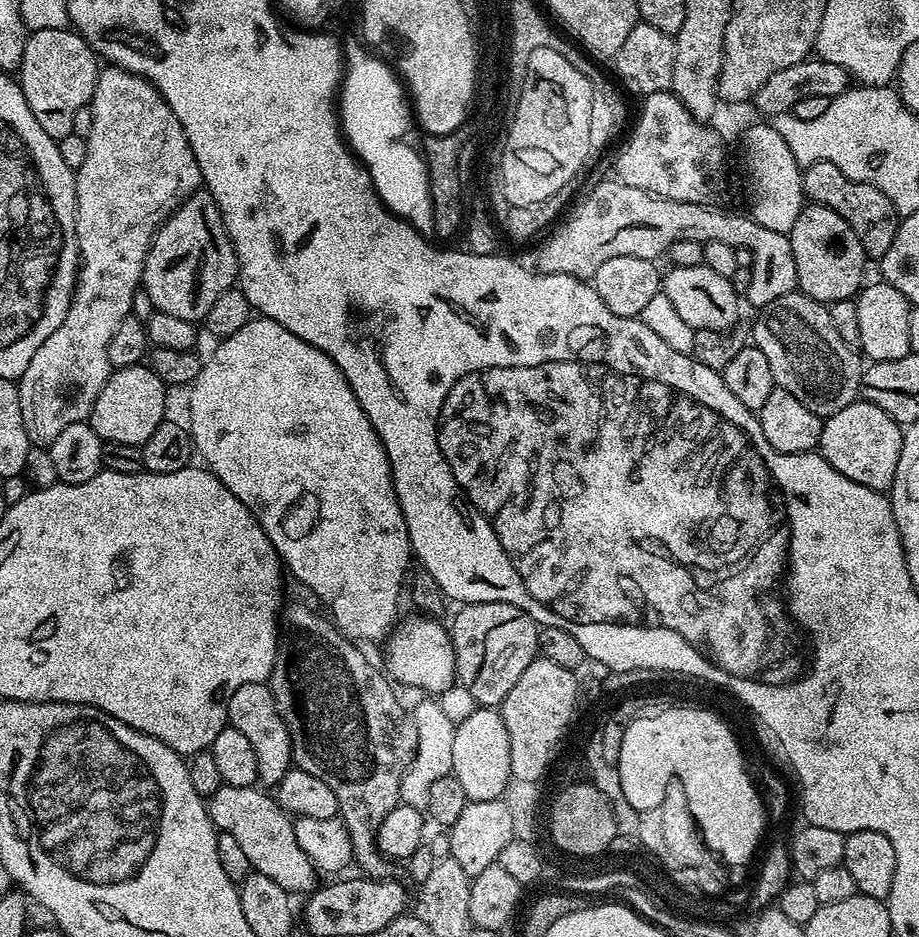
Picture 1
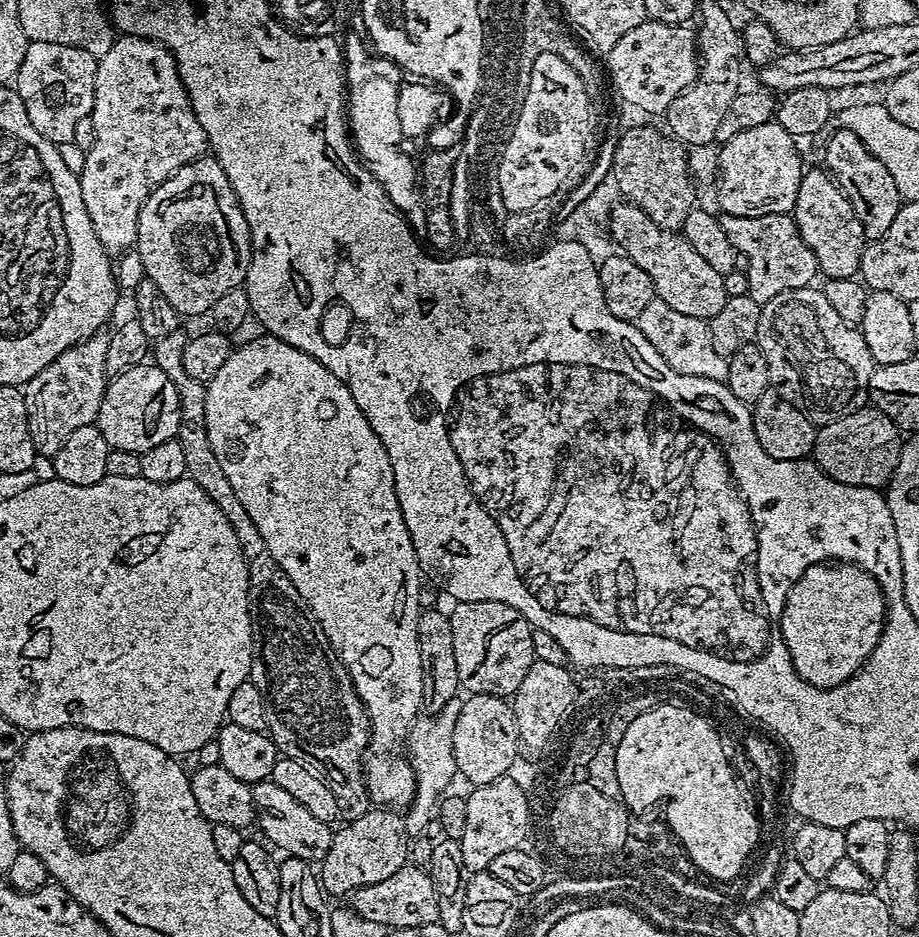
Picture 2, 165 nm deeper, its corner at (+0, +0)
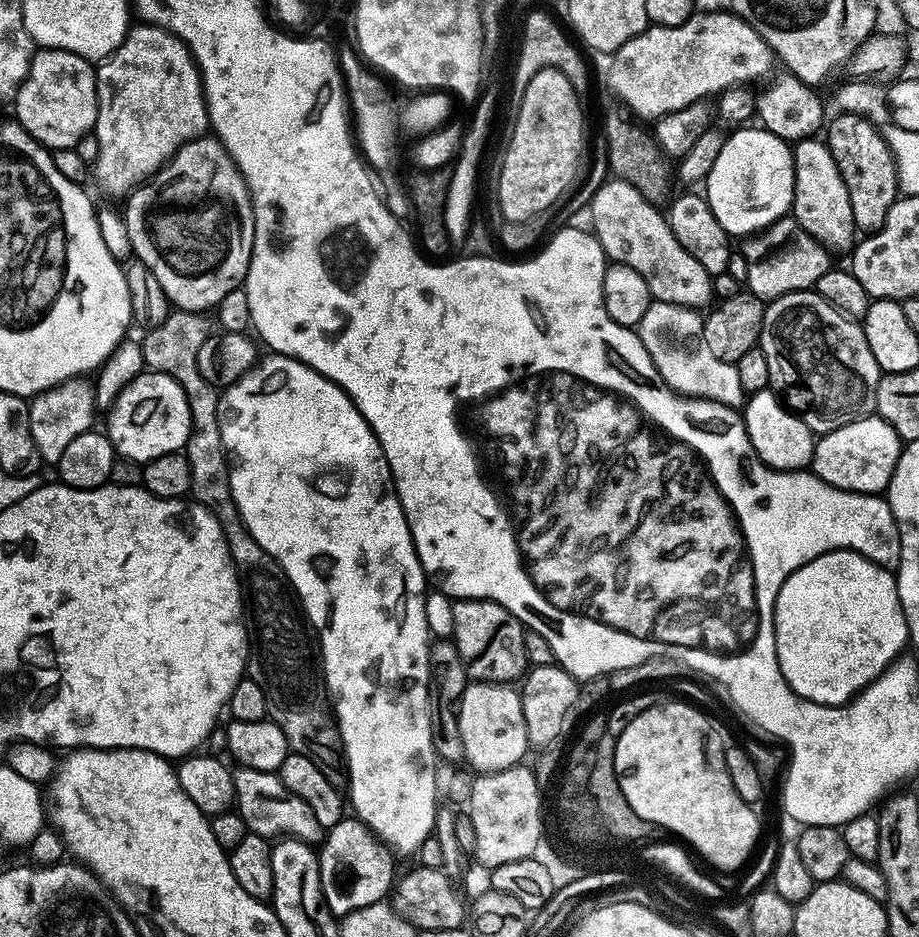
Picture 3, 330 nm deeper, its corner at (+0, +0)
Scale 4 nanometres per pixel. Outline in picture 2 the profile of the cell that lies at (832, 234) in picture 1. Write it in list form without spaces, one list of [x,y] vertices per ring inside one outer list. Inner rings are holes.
[[[817,166],[803,173],[798,186],[794,219],[806,246],[816,259],[817,269],[827,279],[853,278],[860,271],[860,259],[866,247],[866,237],[854,206],[846,202],[840,187],[832,181],[823,167]]]

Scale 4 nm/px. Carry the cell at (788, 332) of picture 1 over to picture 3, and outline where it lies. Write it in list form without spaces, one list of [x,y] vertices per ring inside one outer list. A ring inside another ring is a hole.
[[[815,290],[791,292],[771,301],[764,309],[758,346],[766,358],[771,391],[807,424],[813,434],[838,430],[838,426],[858,422],[876,412],[876,391],[882,373],[878,362],[874,362],[874,353],[870,351],[870,342],[866,342],[863,327],[834,310],[834,306]]]

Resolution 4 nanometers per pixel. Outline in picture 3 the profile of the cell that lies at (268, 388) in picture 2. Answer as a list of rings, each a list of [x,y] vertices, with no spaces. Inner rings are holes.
[[[268,354],[268,357],[264,356],[263,360],[250,368],[240,380],[223,389],[218,402],[218,422],[222,430],[224,451],[230,457],[230,490],[236,509],[240,511],[240,519],[247,526],[248,533],[254,538],[254,542],[258,542],[258,546],[262,546],[262,550],[266,550],[266,554],[270,554],[270,558],[274,558],[274,562],[282,566],[282,570],[288,575],[288,580],[292,584],[295,599],[307,623],[311,627],[313,624],[317,634],[320,635],[318,660],[322,665],[322,684],[326,692],[332,695],[333,710],[331,708],[331,711],[334,713],[338,744],[342,749],[342,764],[346,769],[346,784],[348,780],[349,792],[347,795],[350,797],[351,811],[353,808],[356,811],[353,812],[355,819],[363,822],[376,840],[391,849],[393,853],[419,853],[423,842],[428,836],[433,835],[438,807],[438,795],[435,788],[438,757],[431,732],[431,698],[428,696],[431,650],[430,633],[424,609],[426,577],[412,541],[406,514],[402,510],[402,502],[398,498],[392,481],[392,471],[386,454],[378,438],[372,433],[366,418],[362,418],[360,411],[354,406],[352,398],[347,396],[334,381],[327,380],[310,366],[289,356]]]

